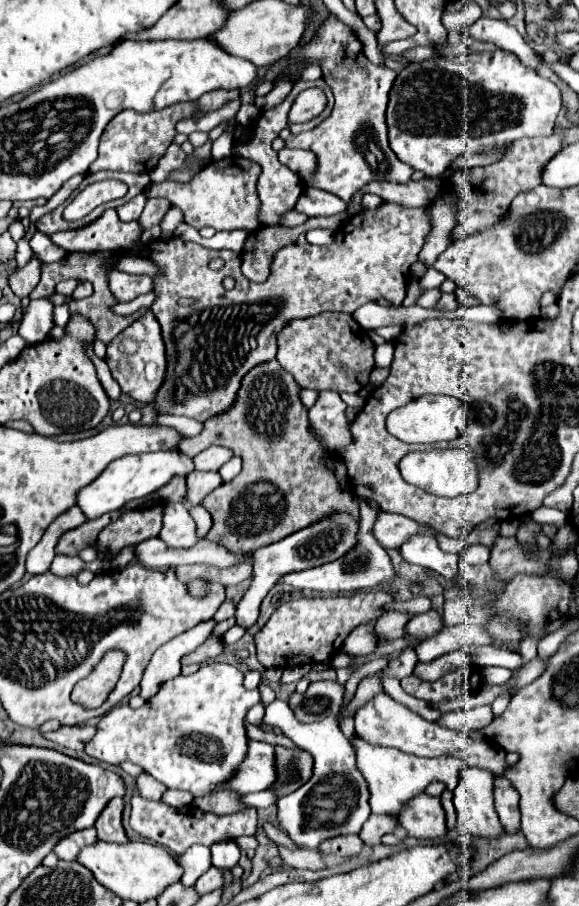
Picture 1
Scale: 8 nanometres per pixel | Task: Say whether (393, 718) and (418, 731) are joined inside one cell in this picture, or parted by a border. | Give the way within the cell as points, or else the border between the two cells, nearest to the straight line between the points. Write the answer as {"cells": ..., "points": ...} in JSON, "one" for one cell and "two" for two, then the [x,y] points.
{"cells":"one","points":[[406,723]]}

